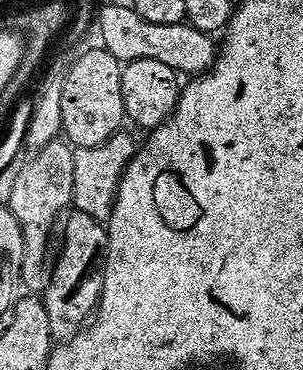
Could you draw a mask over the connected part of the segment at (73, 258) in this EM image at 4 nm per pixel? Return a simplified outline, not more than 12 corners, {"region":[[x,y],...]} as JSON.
{"region":[[82,210],[43,295],[57,344],[97,313],[108,229]]}

